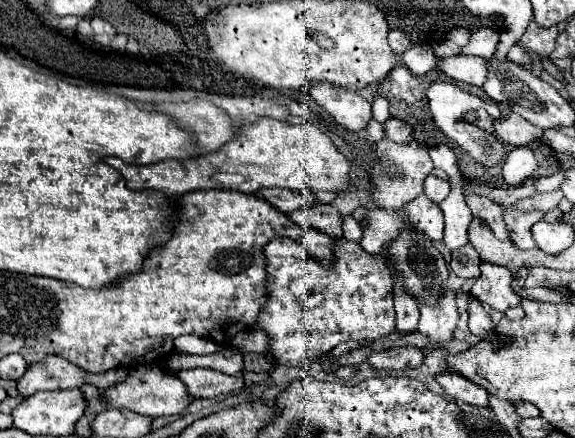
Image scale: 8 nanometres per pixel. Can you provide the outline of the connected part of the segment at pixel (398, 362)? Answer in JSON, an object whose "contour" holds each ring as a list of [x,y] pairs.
{"contour":[[[401,346],[401,348],[389,348],[383,352],[375,352],[367,358],[367,362],[377,370],[405,370],[405,368],[421,366],[423,358],[425,354],[421,348]]]}

